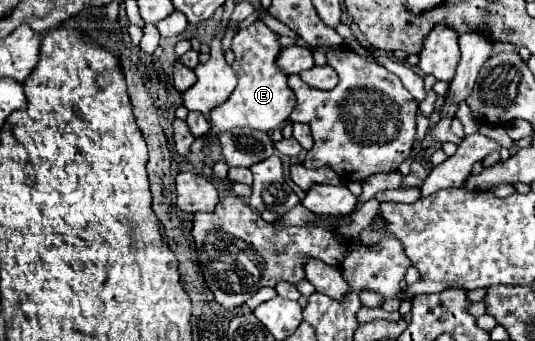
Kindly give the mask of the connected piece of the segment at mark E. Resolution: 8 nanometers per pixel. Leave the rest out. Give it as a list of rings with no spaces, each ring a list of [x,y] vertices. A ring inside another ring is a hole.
[[[256,20],[252,26],[240,30],[232,40],[232,50],[236,56],[232,68],[238,76],[238,84],[226,102],[222,102],[220,106],[210,110],[210,114],[208,114],[210,132],[206,134],[206,138],[198,138],[192,144],[194,154],[202,152],[208,144],[212,144],[212,140],[218,138],[220,132],[226,132],[232,128],[250,126],[252,130],[268,130],[270,132],[290,118],[290,112],[296,104],[296,96],[286,84],[288,76],[282,74],[282,70],[278,70],[274,66],[274,60],[280,52],[278,34],[274,34],[262,20]]]

